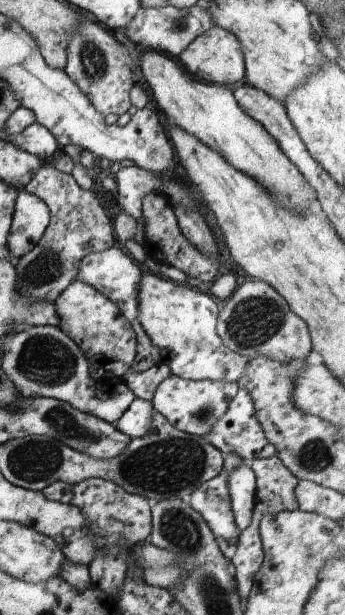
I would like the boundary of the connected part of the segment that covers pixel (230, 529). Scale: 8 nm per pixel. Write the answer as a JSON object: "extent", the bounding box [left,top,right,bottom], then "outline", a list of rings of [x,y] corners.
{"extent":[189,455,252,544],"outline":[[[238,455],[224,456],[223,469],[219,475],[201,484],[190,495],[189,502],[208,523],[214,536],[220,536],[231,543],[237,544],[240,529],[236,526],[234,513],[231,509],[230,495],[227,485],[229,472],[239,464],[252,462]]]}

